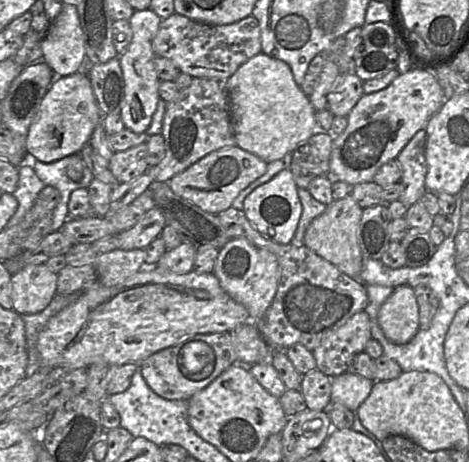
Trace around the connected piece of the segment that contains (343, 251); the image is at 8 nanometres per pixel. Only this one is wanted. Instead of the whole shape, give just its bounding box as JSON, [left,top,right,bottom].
[304,195,363,280]

